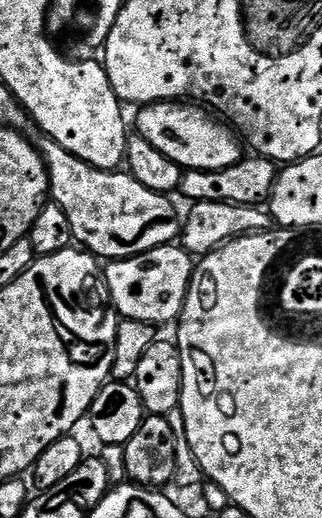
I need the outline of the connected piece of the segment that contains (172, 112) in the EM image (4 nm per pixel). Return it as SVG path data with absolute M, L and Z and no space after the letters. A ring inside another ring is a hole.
M164 101L145 105L139 112L137 133L181 169L225 169L243 159L244 148L237 133L225 121L199 105Z

